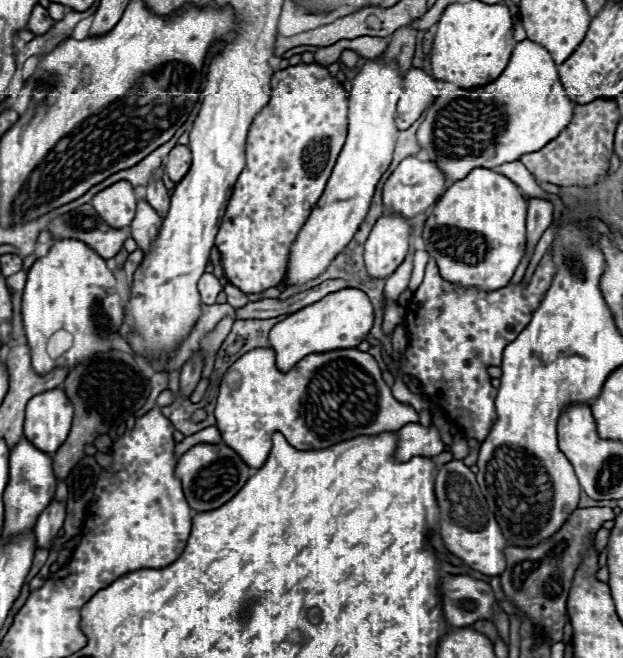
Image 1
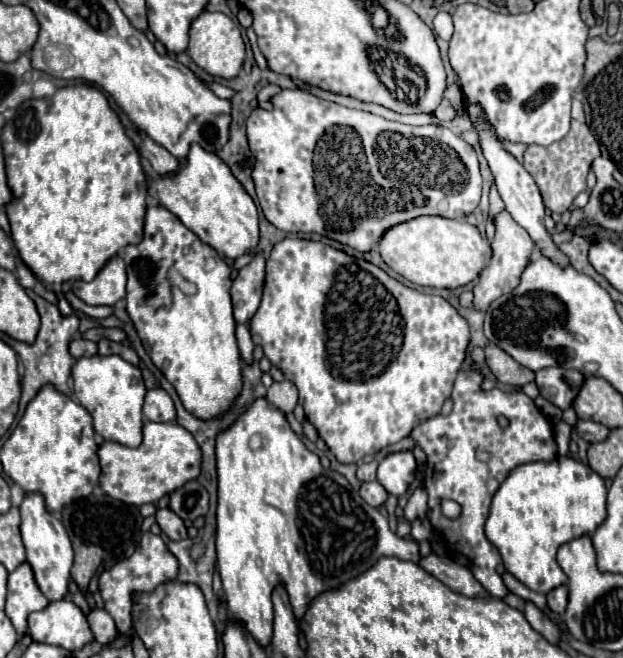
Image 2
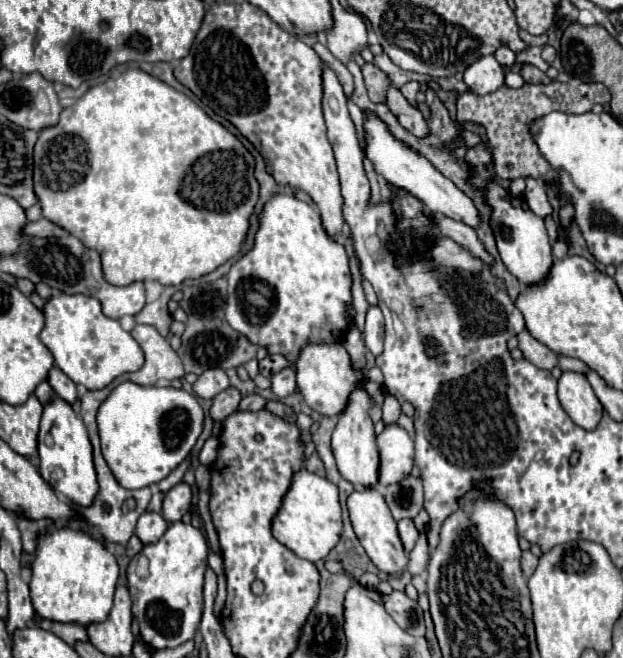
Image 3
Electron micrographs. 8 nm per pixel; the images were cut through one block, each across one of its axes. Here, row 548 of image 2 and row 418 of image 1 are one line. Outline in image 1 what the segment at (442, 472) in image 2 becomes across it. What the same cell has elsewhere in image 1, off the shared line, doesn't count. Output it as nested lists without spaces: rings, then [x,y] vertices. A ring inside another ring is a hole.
[[[546,254],[526,288],[524,282],[520,282],[494,292],[480,292],[476,288],[458,288],[446,282],[438,272],[436,262],[428,262],[424,282],[414,292],[404,318],[408,328],[404,372],[416,376],[422,386],[430,386],[422,388],[422,392],[434,398],[450,418],[462,424],[466,438],[482,442],[494,426],[496,388],[490,384],[486,368],[502,362],[504,346],[516,340],[528,326],[530,316],[538,302],[542,302],[554,274],[556,266],[552,264],[552,256]]]

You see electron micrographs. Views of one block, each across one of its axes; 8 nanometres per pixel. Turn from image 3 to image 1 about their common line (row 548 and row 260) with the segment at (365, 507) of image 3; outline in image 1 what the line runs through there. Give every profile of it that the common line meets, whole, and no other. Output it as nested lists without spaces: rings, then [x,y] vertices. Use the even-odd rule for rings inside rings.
[[[382,214],[364,246],[364,264],[372,278],[390,276],[408,254],[410,220],[402,214]]]

